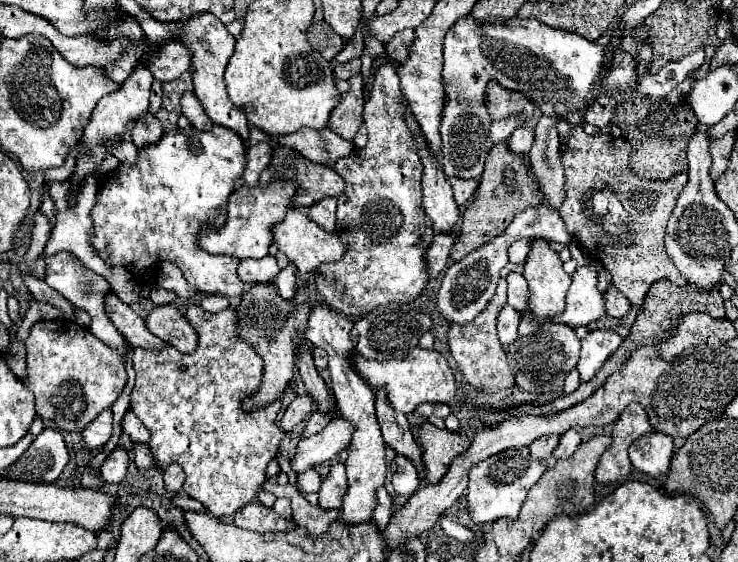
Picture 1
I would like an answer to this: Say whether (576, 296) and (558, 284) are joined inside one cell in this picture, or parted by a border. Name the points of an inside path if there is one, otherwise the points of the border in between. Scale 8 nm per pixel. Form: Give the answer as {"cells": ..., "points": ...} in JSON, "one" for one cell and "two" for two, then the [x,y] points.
{"cells":"two","points":[[549,321],[549,319],[552,316],[557,316],[558,314],[562,313],[562,310],[565,310],[566,294],[570,287],[570,273]]}

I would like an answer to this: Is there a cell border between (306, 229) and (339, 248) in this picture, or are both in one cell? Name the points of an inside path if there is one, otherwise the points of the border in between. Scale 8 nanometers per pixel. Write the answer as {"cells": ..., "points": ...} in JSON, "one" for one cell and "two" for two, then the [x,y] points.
{"cells":"one","points":[[318,243]]}

